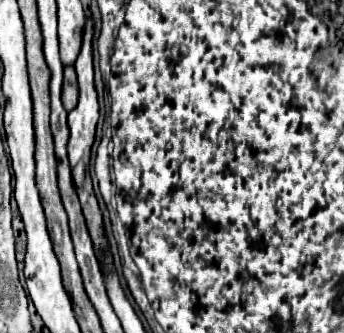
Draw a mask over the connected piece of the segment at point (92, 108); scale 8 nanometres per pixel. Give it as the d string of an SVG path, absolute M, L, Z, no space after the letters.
M92 20L86 22L82 50L74 64L80 84L80 100L78 106L68 114L68 158L70 166L78 162L90 162L90 148L94 144L94 132L98 122L98 98L94 90L94 70L92 70Z

